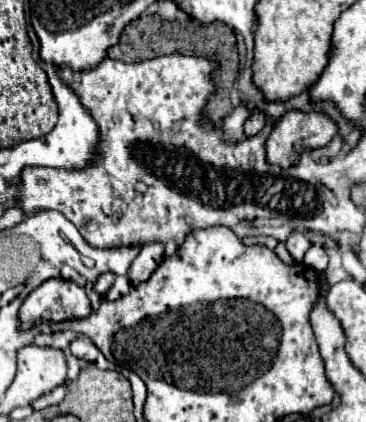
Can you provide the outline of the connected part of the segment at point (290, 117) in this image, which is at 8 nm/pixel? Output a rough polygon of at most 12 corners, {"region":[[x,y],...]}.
{"region":[[287,113],[265,143],[267,163],[297,165],[299,149],[325,147],[337,125],[325,113]]}

